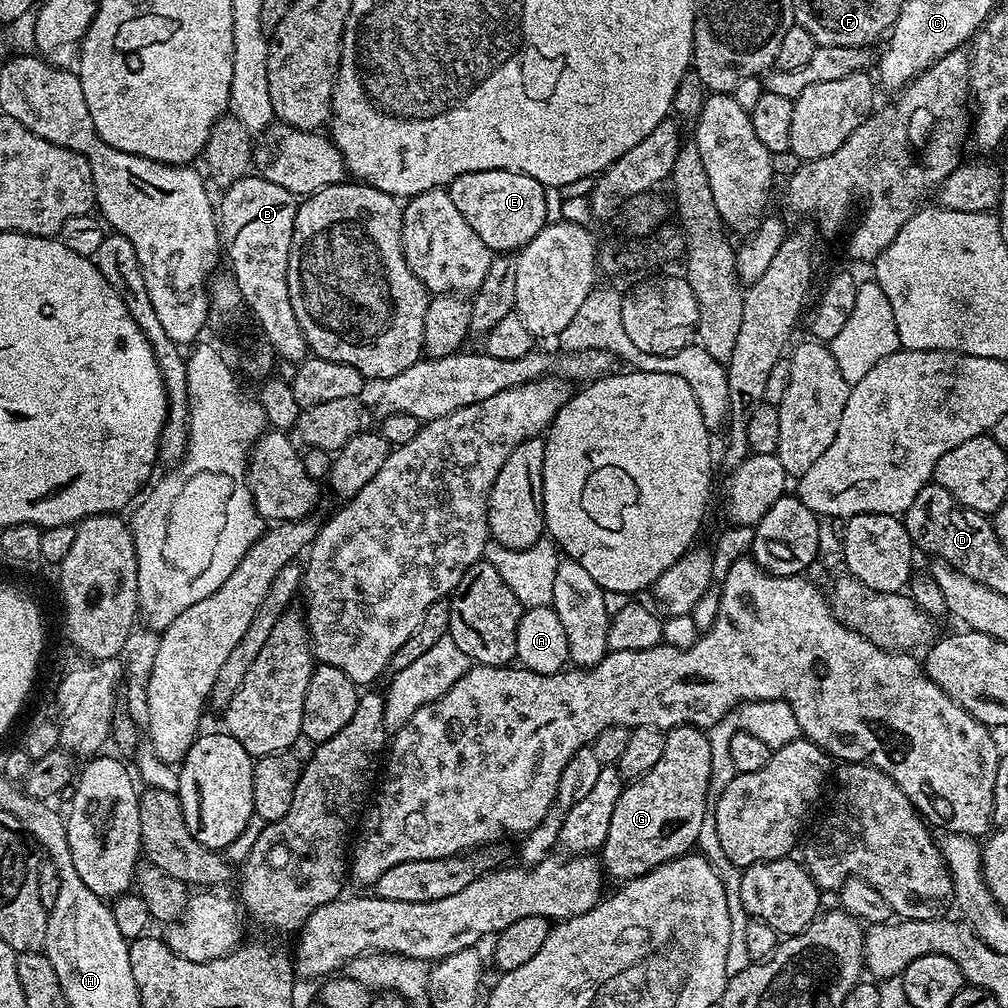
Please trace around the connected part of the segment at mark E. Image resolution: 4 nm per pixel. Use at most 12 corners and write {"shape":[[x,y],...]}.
{"shape":[[510,170],[458,174],[446,191],[493,254],[548,223],[544,185]]}

